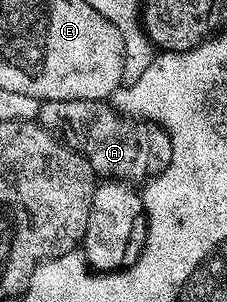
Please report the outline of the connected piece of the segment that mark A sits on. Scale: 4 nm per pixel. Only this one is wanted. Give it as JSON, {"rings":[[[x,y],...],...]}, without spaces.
{"rings":[[[77,99],[64,101],[53,108],[55,117],[62,119],[61,138],[89,161],[90,167],[99,180],[131,181],[130,179],[142,178],[145,180],[147,178],[146,151],[142,148],[137,133],[130,128],[131,120],[119,114],[106,101],[97,104],[98,115],[94,115],[90,107],[93,107],[91,100]]]}

